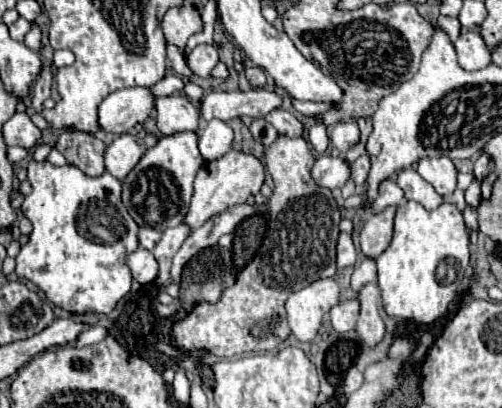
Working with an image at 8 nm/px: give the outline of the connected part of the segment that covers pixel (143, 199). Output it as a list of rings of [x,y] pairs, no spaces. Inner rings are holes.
[[[181,131],[173,135],[163,135],[157,139],[157,145],[151,147],[125,177],[123,205],[139,227],[153,227],[159,231],[175,227],[187,215],[193,195],[193,179],[201,167],[203,159],[197,149],[197,133]]]

